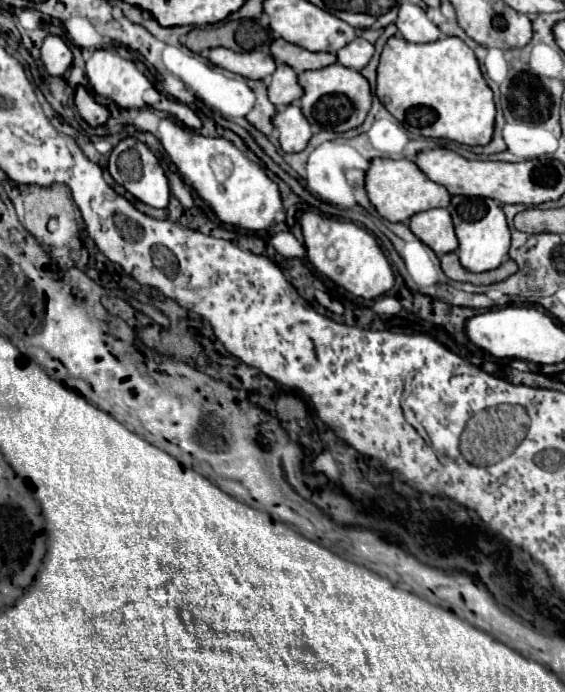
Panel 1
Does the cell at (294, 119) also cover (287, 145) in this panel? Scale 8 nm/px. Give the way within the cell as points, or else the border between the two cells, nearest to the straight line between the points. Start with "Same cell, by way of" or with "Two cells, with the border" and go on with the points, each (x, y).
Same cell, by way of (293, 132)

